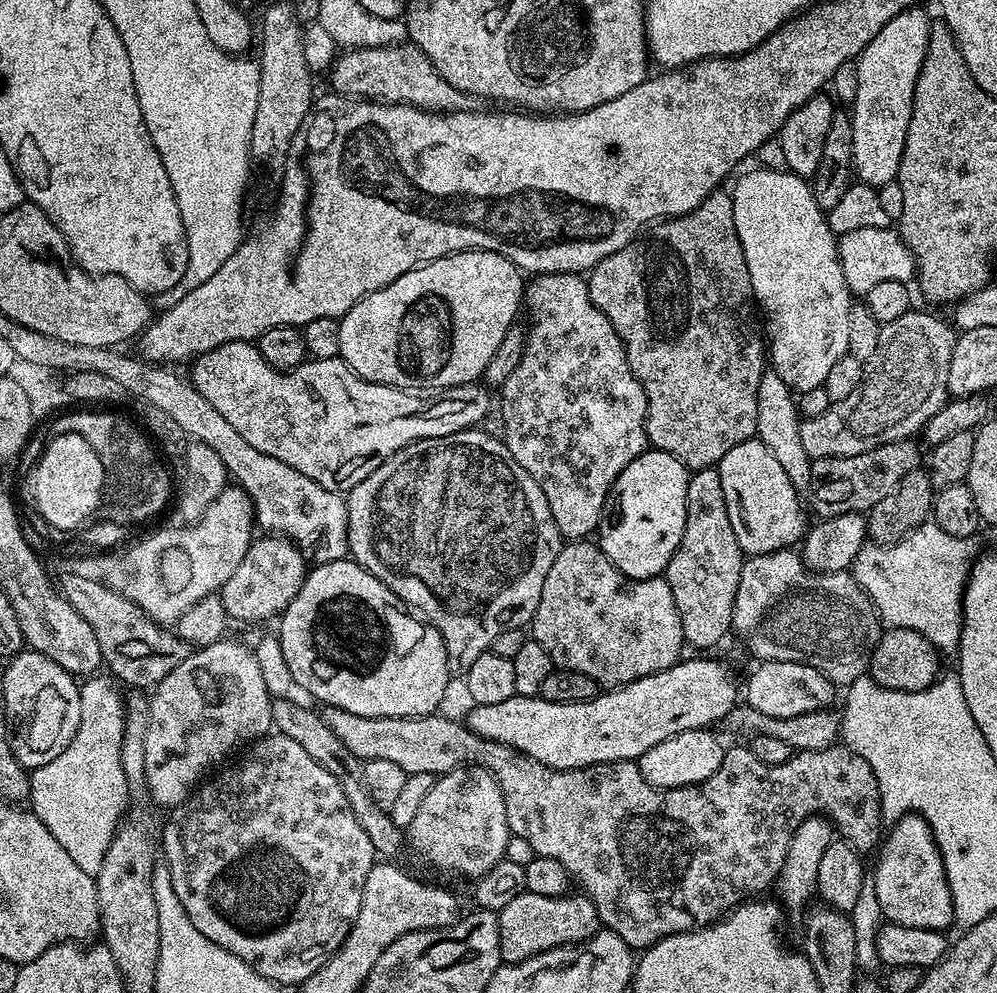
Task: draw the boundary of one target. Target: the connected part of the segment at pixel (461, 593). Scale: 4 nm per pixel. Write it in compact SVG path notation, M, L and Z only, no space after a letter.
M480 431L455 432L442 438L414 442L395 452L389 460L382 462L382 466L378 466L378 470L374 470L374 474L370 474L370 478L362 478L362 482L358 482L358 486L346 494L349 512L348 551L351 559L374 574L374 578L381 580L400 599L401 605L415 610L440 631L448 655L448 670L452 674L463 673L474 666L474 661L491 649L494 638L498 638L502 630L531 625L532 615L538 610L538 598L542 598L542 582L546 582L546 573L550 566L554 566L554 558L558 558L562 547L562 537L554 522L554 514L550 514L550 502L546 502L546 494L542 494L542 486L538 486L538 482L534 482L534 478L526 474L518 462L514 462L514 454L510 454L503 439L496 437L495 440Z

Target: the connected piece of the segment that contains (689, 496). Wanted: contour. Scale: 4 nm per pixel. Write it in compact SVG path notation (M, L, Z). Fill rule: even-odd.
M719 467L695 469L689 475L686 490L686 526L678 542L678 550L670 558L666 569L666 579L674 594L674 606L678 606L678 618L682 622L684 643L691 648L712 648L724 635L729 635L734 614L734 598L738 594L738 582L745 552L734 538L734 526L730 526L730 514L726 514L726 498L722 494L722 478Z

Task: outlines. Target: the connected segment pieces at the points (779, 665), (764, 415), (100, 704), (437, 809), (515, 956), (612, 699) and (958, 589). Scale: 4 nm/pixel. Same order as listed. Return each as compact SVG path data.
M765 660L748 676L747 707L774 718L792 718L795 715L810 714L811 711L827 709L832 704L834 685L821 672L809 664L789 660Z
M765 370L762 374L762 382L758 382L756 436L764 443L766 450L774 454L774 459L782 466L782 470L786 470L786 478L790 478L796 493L807 494L810 490L813 459L806 454L806 446L802 446L801 419L798 400L793 389L789 388L786 382L782 382L777 372Z
M96 674L91 678L85 679L79 685L80 698L81 698L81 721L78 723L77 733L74 734L73 741L66 746L66 750L62 750L62 754L54 758L53 761L48 762L46 765L38 766L31 769L30 772L30 808L31 811L36 813L36 817L46 826L46 830L50 830L50 834L54 834L54 838L58 838L58 843L62 845L62 850L66 850L66 854L70 854L70 859L80 867L86 870L86 874L95 877L97 870L102 866L102 858L106 858L106 850L110 850L110 842L114 838L116 829L122 823L122 817L125 815L124 807L128 804L128 795L130 789L125 780L125 774L122 770L122 734L124 733L124 702L125 697L120 696L117 681L108 674Z
M465 766L445 772L436 785L422 798L414 822L406 830L407 843L412 843L430 863L456 876L477 878L505 859L509 838L506 806L498 782L485 768Z
M525 890L498 912L500 918L500 959L504 964L517 964L531 956L542 954L564 944L580 944L602 925L594 902L583 894L543 896Z
M681 659L674 666L646 678L638 678L621 688L601 691L590 702L550 702L541 696L511 696L494 706L475 705L466 717L470 731L487 740L502 742L551 768L590 768L594 764L614 764L621 760L639 761L650 746L666 742L680 732L714 726L732 712L736 704L736 680L724 664L716 660Z
M925 522L898 541L865 543L852 563L850 574L876 607L881 625L914 630L930 641L937 652L955 653L960 647L960 625L964 623L964 587L968 585L968 573L972 571L978 556L976 542L972 538L959 540L946 534L946 530L942 530L934 522Z

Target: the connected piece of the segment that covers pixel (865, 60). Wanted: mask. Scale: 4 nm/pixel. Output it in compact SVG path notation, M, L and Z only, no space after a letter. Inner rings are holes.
M923 6L907 8L898 14L898 18L890 18L878 34L862 49L854 63L858 70L858 98L850 106L852 118L852 162L854 176L861 184L880 189L884 184L895 181L900 163L902 150L906 146L906 134L910 130L910 114L914 106L914 86L918 82L918 74L922 70L922 62L926 58L926 50L930 42L930 30L933 17L928 17L928 12Z

